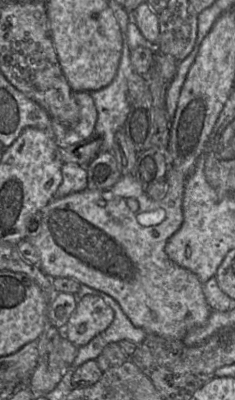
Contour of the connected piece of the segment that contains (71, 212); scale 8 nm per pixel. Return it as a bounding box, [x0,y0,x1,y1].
[25,167,212,340]

